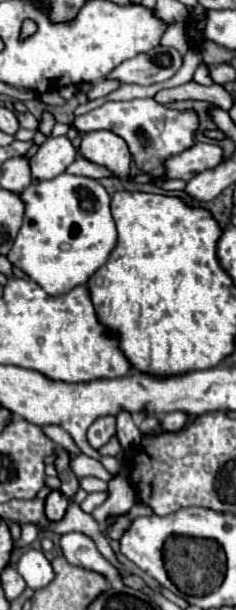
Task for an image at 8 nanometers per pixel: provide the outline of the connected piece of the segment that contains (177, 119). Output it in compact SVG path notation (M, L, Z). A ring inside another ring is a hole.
M153 98L129 100L129 102L107 102L79 118L75 118L75 128L83 134L95 130L109 130L121 136L133 156L135 166L153 178L155 184L163 184L167 180L165 160L173 154L181 154L183 150L195 144L199 132L199 116L195 110L173 110L167 108Z

